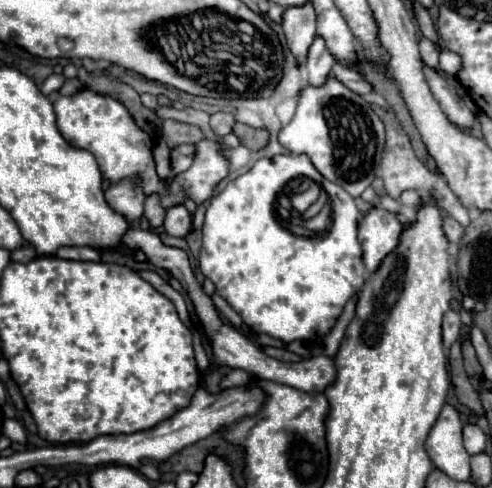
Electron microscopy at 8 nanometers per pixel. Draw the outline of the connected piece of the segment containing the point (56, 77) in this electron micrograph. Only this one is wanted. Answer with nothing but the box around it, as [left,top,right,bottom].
[41,74,65,96]

